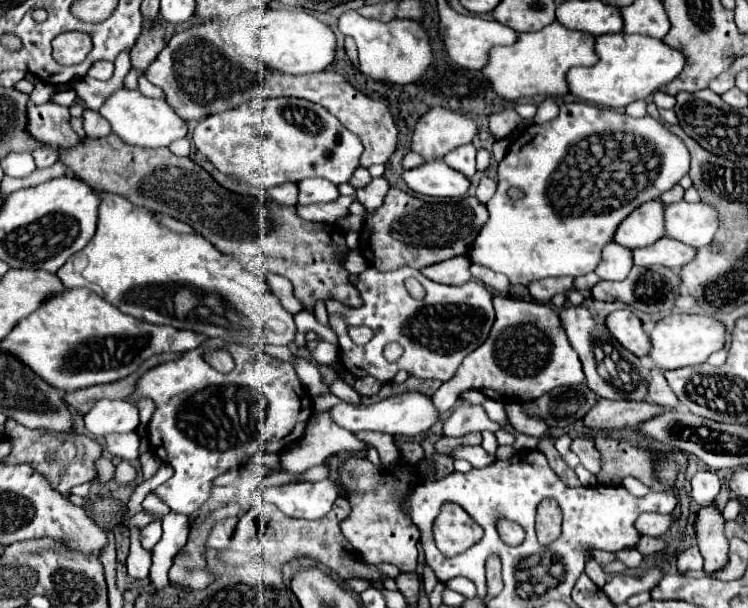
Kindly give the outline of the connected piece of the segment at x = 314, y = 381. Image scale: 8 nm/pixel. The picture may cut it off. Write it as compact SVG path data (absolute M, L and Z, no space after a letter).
M294 356L294 358L292 358L292 366L294 366L300 382L304 384L304 388L308 390L310 396L328 392L328 386L322 382L318 368L316 368L310 360L306 360L306 358L302 358L302 356Z

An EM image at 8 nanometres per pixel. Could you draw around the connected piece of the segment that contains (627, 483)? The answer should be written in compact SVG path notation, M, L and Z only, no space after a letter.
M631 476L624 478L621 485L636 497L644 497L650 490L649 487L645 486L639 480Z

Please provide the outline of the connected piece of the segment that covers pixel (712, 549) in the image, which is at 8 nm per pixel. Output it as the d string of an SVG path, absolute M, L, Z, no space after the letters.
M706 506L698 512L696 536L704 556L704 570L714 574L728 566L728 540L724 536L724 518L716 506Z

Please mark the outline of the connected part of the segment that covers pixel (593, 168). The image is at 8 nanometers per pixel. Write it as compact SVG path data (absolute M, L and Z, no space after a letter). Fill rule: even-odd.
M570 102L570 104L562 104L560 106L560 116L552 122L546 122L546 124L530 124L526 128L522 128L520 132L514 134L514 140L510 144L510 148L514 146L520 146L520 152L514 154L514 150L508 150L508 154L504 156L504 160L498 164L498 190L496 194L492 196L492 200L486 204L488 206L488 212L490 212L490 218L488 222L482 226L480 234L476 236L472 248L470 248L470 262L472 264L480 264L480 266L486 266L494 272L500 272L500 274L506 274L508 280L512 284L522 284L522 286L528 286L530 282L534 280L540 280L540 278L550 278L550 276L584 276L588 272L592 272L598 262L600 262L600 252L602 248L612 240L618 224L632 212L638 208L638 204L644 204L648 200L654 200L658 198L662 192L670 190L690 168L690 154L684 146L684 142L680 142L678 136L670 134L668 128L664 128L658 120L650 118L650 116L644 116L644 118L632 118L632 116L626 116L626 114L620 114L616 110L604 110L604 108L596 108L596 106L590 106L586 102ZM508 188L520 188L524 190L524 198L520 200L510 200L508 196Z

